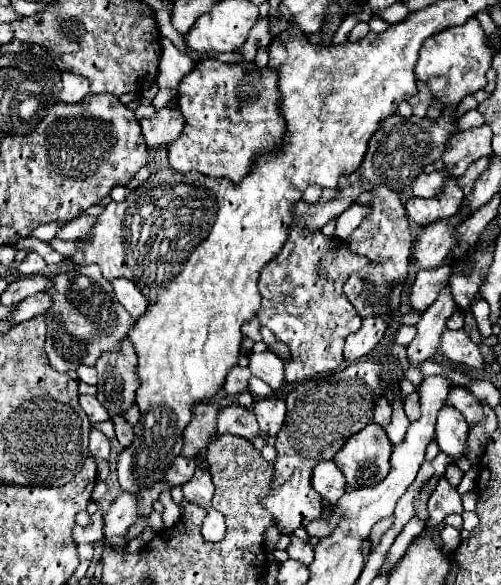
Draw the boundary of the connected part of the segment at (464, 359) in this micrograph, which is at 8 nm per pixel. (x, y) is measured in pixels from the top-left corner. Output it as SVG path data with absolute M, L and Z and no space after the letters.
M445 329L441 335L439 353L443 357L449 358L450 362L453 359L453 362L456 362L453 364L466 366L471 370L483 369L484 367L483 355L479 351L479 347L471 341L471 337L463 329L459 329L459 331Z

